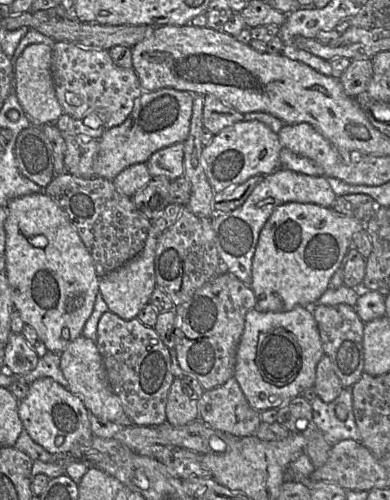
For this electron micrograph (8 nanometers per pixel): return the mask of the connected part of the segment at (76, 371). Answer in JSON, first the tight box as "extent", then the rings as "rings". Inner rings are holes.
{"extent":[60,335,125,422],"rings":[[[81,335],[60,353],[60,368],[68,381],[69,391],[78,396],[87,410],[98,418],[111,422],[125,415],[118,396],[112,390],[106,376],[103,359],[96,342]]]}

